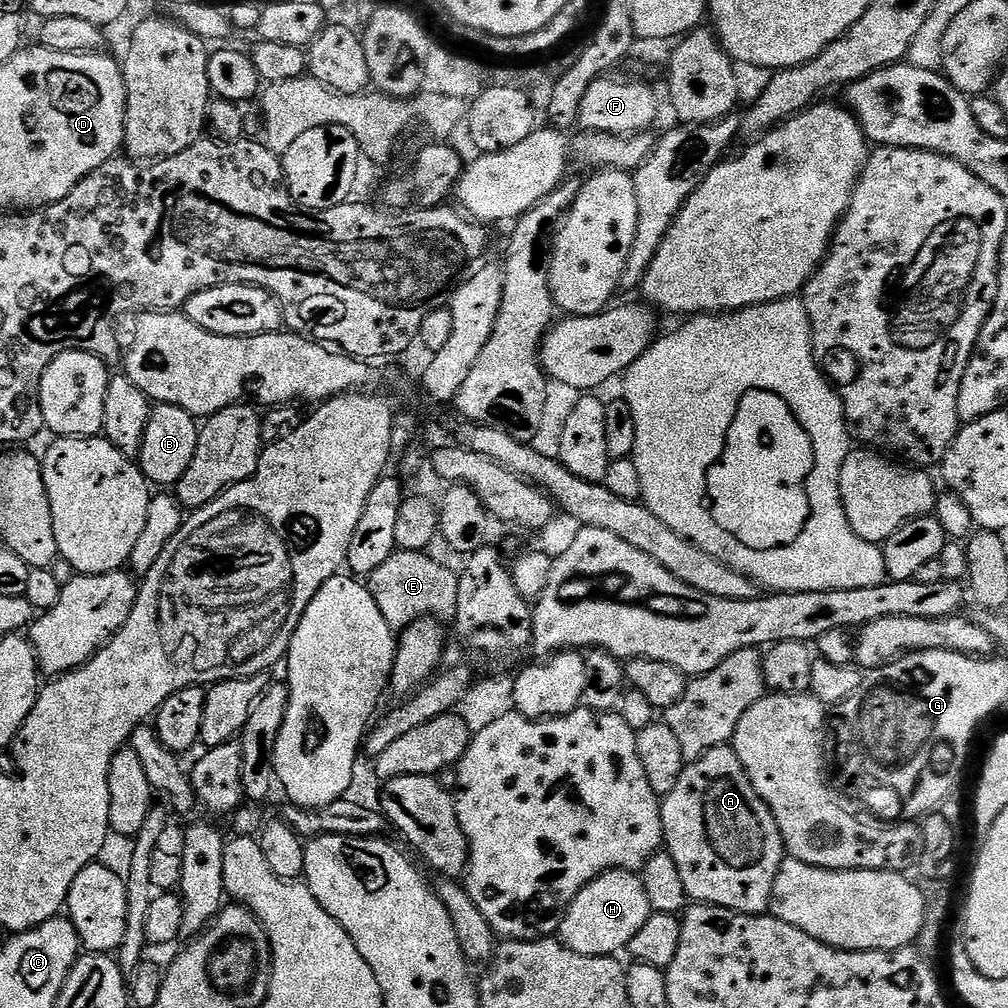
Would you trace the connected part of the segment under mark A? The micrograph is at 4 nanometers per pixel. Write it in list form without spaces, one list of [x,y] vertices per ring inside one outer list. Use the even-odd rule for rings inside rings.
[[[730,746],[711,748],[702,758],[691,761],[678,778],[678,786],[663,797],[660,813],[664,827],[666,850],[678,862],[682,873],[682,886],[693,901],[717,904],[731,912],[744,912],[759,916],[769,911],[774,890],[774,878],[780,863],[786,859],[782,834],[774,822],[772,812],[754,790],[750,778],[744,773],[738,754]]]

